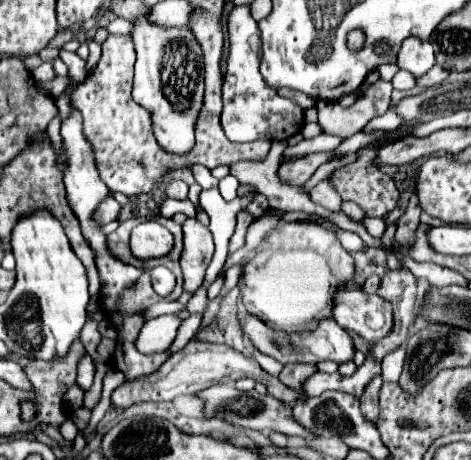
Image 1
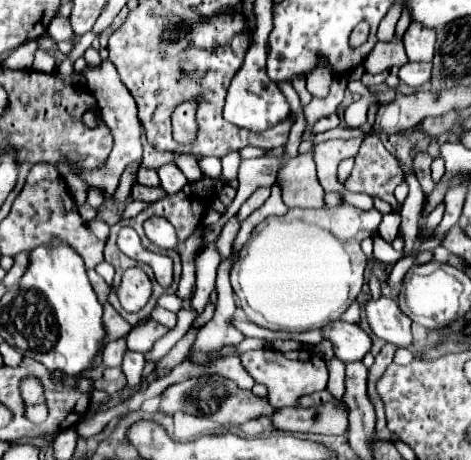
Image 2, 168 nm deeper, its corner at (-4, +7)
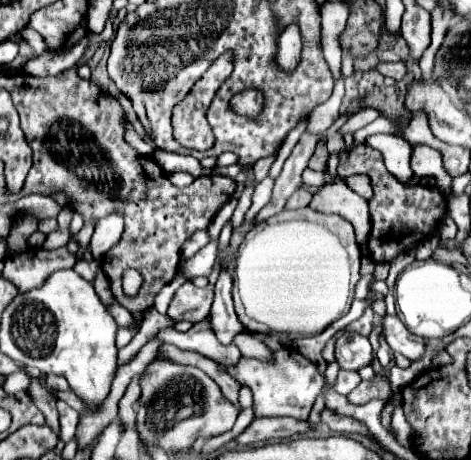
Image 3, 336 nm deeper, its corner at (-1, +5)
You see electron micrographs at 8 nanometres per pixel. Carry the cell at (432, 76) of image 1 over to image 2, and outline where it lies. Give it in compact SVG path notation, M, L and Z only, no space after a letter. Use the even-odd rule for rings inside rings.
M407 63L399 69L399 79L411 87L421 87L431 81L433 63Z

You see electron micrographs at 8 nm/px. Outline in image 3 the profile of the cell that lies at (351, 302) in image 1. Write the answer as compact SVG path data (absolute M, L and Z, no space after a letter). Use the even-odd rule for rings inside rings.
M386 315L382 319L382 331L394 353L400 353L410 361L422 359L422 355L426 351L426 341L410 331L406 331L406 325L396 315Z

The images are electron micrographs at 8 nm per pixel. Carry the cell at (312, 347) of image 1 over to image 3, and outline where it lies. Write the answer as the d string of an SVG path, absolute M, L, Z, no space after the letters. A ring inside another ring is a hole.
M346 331L336 341L336 363L340 369L346 371L358 371L372 363L372 345L368 337L362 337L354 331Z

